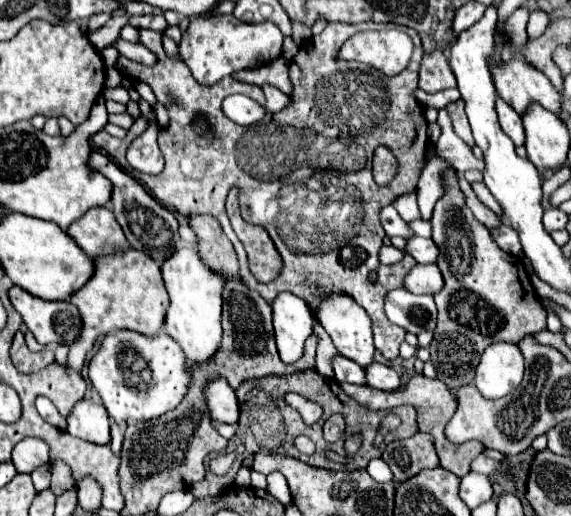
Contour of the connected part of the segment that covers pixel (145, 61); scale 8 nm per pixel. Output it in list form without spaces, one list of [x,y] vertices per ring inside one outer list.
[[[118,37],[118,39],[114,41],[114,47],[120,51],[120,55],[124,55],[124,57],[128,57],[128,59],[132,59],[132,61],[138,61],[138,63],[142,63],[142,65],[152,67],[152,65],[158,63],[158,57],[156,57],[150,49],[146,49],[144,45],[130,43],[130,41],[124,41],[124,39]]]

